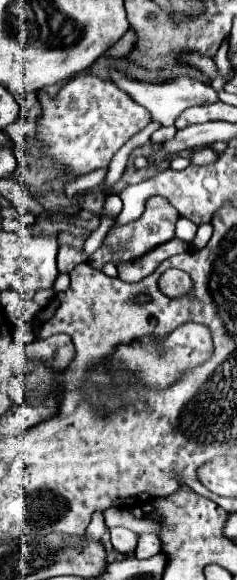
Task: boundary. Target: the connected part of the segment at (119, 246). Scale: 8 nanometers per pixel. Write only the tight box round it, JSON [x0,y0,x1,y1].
[89,196,179,270]

